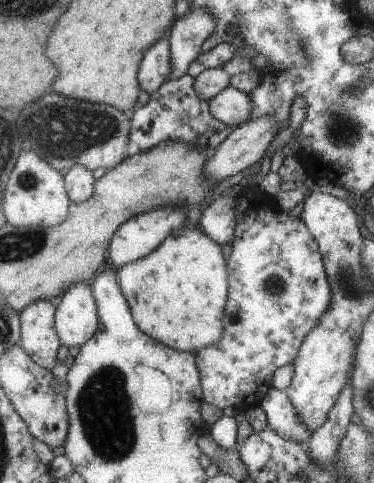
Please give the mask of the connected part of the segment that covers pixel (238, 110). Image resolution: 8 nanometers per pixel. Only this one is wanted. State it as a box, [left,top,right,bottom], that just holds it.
[208,85,253,127]

